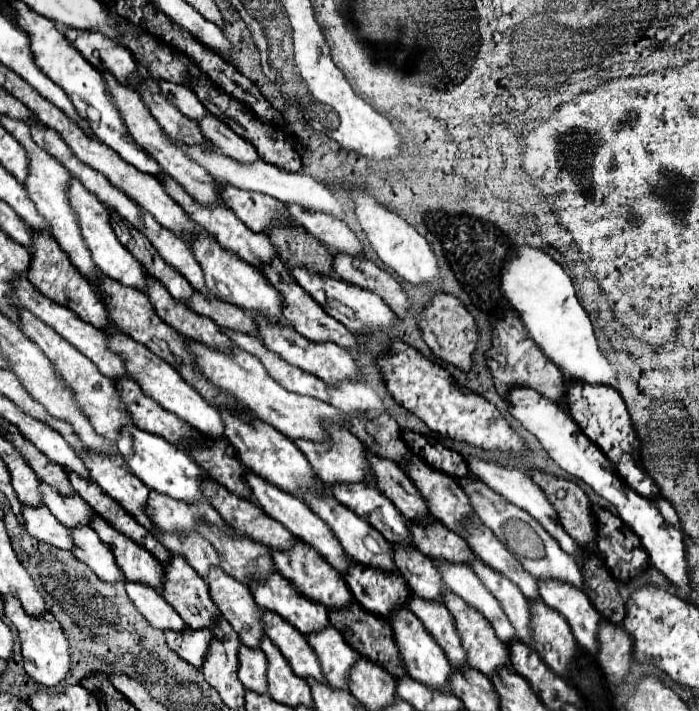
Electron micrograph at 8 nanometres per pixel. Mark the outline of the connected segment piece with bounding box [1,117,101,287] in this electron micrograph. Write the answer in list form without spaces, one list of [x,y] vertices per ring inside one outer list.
[[[3,117],[1,119],[1,125],[25,147],[27,155],[29,155],[29,177],[27,181],[23,183],[29,199],[35,203],[37,211],[47,219],[47,223],[51,225],[51,235],[57,239],[59,247],[69,255],[71,263],[81,271],[81,275],[85,279],[89,279],[91,283],[95,283],[95,287],[99,287],[99,269],[97,265],[91,261],[91,251],[87,249],[85,241],[83,241],[83,235],[79,233],[79,219],[75,217],[75,211],[71,209],[71,203],[67,201],[67,185],[69,185],[69,179],[71,175],[67,173],[67,169],[57,161],[53,159],[45,149],[41,149],[33,139],[31,139],[31,131],[29,131],[29,125],[23,123],[23,121],[15,121],[15,119],[9,119],[9,117]]]

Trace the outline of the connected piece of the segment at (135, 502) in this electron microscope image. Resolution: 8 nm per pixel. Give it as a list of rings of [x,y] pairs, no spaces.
[[[91,453],[91,457],[85,455],[83,461],[91,473],[91,479],[107,495],[111,495],[123,509],[127,509],[127,513],[131,513],[145,529],[151,533],[157,531],[157,525],[147,515],[149,489],[127,469],[127,463],[121,457]]]

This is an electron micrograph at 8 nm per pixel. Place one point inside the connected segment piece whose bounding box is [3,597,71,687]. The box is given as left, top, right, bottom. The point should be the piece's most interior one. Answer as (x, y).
(45, 648)

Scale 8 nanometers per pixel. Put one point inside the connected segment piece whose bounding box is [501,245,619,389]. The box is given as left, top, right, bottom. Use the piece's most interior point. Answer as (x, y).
(537, 288)

